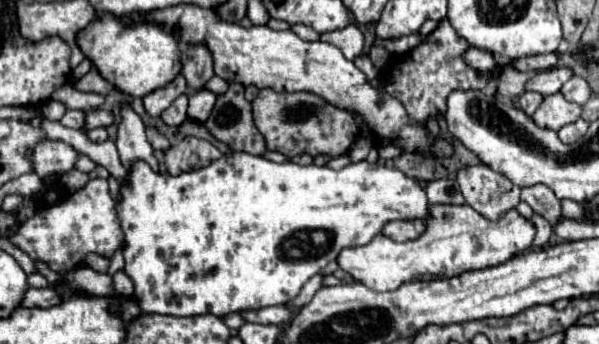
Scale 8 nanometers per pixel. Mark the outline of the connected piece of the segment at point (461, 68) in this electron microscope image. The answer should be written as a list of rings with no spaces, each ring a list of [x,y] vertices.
[[[444,17],[438,21],[436,29],[414,49],[410,49],[404,55],[394,55],[384,67],[384,81],[378,87],[382,95],[390,93],[396,97],[404,107],[410,119],[424,125],[430,117],[436,117],[438,113],[446,113],[446,99],[452,91],[470,91],[470,89],[484,89],[492,79],[500,75],[500,65],[496,65],[490,73],[480,73],[472,69],[464,61],[464,53],[470,49],[470,43],[462,39],[450,21]]]

